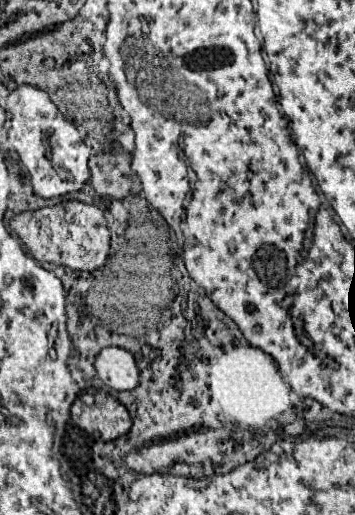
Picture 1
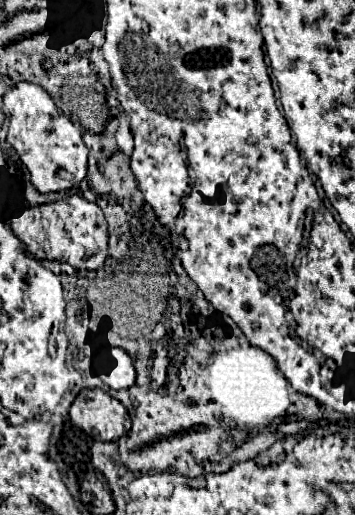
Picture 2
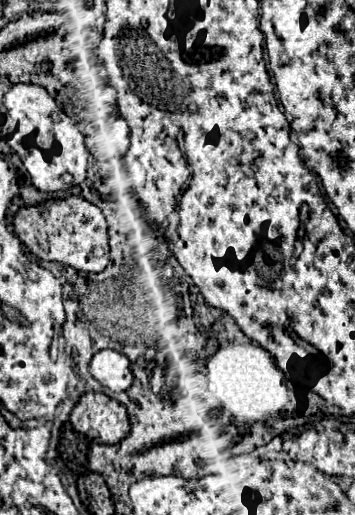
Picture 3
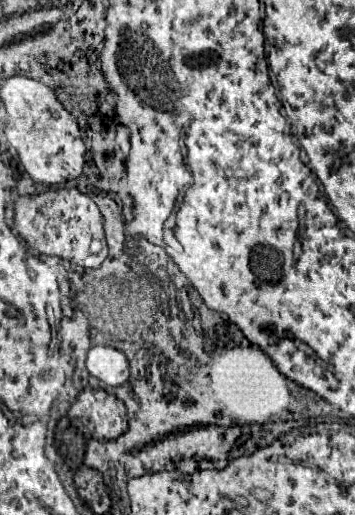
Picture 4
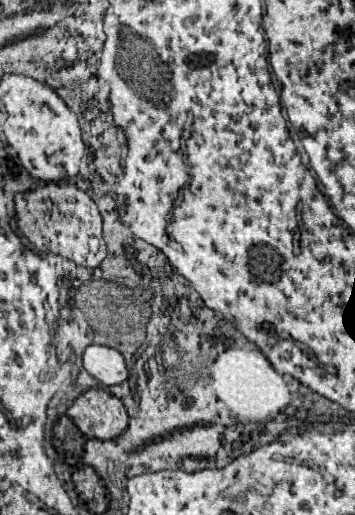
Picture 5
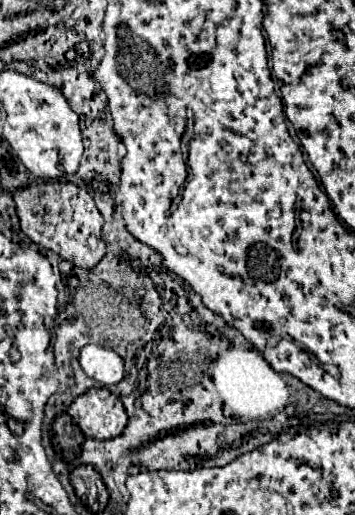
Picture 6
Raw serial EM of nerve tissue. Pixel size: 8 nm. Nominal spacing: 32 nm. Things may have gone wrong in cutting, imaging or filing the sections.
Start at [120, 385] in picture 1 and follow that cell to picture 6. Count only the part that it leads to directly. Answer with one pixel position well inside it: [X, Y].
[100, 363]

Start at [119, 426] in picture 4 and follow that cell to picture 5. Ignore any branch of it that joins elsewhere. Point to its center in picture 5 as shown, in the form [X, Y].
[100, 415]

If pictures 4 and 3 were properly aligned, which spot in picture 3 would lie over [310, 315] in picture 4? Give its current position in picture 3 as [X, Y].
[309, 311]

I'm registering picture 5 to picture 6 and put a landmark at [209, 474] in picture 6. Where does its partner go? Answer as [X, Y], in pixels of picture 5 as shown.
[209, 474]

